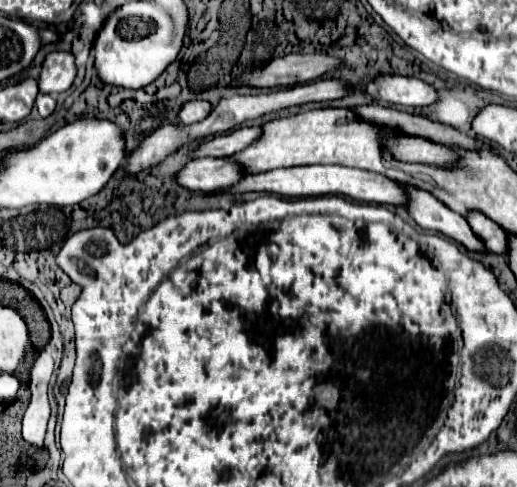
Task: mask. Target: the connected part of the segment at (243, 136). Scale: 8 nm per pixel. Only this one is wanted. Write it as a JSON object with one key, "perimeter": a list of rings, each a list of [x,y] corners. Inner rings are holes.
{"perimeter":[[[252,125],[252,127],[240,127],[228,135],[214,137],[210,141],[204,141],[198,149],[194,149],[194,157],[226,157],[226,155],[236,155],[244,151],[248,145],[258,141],[262,137],[262,127]]]}

